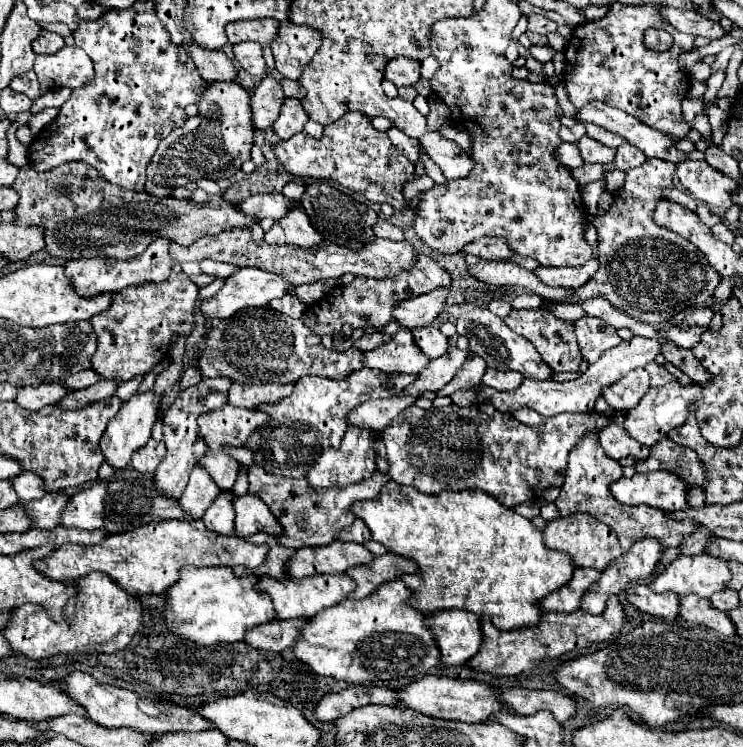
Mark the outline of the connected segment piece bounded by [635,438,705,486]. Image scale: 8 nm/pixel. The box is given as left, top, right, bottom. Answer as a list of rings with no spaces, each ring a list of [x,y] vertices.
[[[669,438],[659,440],[655,446],[651,446],[651,452],[645,460],[635,462],[635,472],[639,474],[647,474],[653,470],[673,472],[689,486],[705,484],[701,462],[697,462],[697,456],[693,454],[693,450],[685,446],[677,446]]]

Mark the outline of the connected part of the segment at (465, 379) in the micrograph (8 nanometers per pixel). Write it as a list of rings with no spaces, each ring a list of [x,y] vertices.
[[[469,354],[469,358],[465,360],[465,364],[459,368],[459,372],[455,374],[453,382],[449,382],[441,392],[437,392],[439,396],[449,396],[455,390],[467,390],[471,386],[481,384],[481,376],[485,374],[487,364],[485,360],[479,360],[477,354]]]

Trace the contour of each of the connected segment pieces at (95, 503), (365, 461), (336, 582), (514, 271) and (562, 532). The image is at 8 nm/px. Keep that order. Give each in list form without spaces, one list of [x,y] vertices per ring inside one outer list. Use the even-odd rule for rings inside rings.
[[[93,482],[73,494],[59,518],[63,528],[97,530],[105,518],[105,482]]]
[[[347,428],[341,446],[323,450],[319,460],[315,462],[315,466],[307,472],[307,482],[313,490],[323,490],[323,488],[343,488],[349,486],[353,482],[361,482],[365,478],[369,478],[375,472],[375,454],[373,454],[373,440],[379,438],[379,434],[369,434],[369,430],[361,430],[361,428]]]
[[[317,574],[317,576],[307,576],[301,580],[293,580],[293,578],[273,580],[273,578],[261,576],[257,580],[257,590],[271,596],[271,602],[279,620],[313,618],[317,612],[345,600],[347,594],[355,590],[355,582],[347,574]]]
[[[479,260],[477,264],[469,266],[469,276],[487,282],[487,284],[495,284],[495,286],[523,286],[529,292],[539,294],[541,298],[563,298],[567,294],[571,294],[569,290],[563,288],[549,288],[543,282],[539,282],[533,272],[517,266],[515,262],[487,262],[487,260]]]
[[[569,514],[565,518],[557,518],[557,520],[547,522],[547,526],[543,530],[543,542],[547,548],[569,554],[577,568],[603,570],[613,558],[621,556],[619,540],[613,534],[613,530],[609,530],[609,526],[605,526],[603,522],[589,518],[589,514]]]

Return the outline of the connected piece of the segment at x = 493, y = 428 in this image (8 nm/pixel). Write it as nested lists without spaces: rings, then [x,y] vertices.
[[[449,404],[449,406],[443,406],[443,408],[429,408],[429,410],[421,410],[421,408],[417,408],[417,406],[409,406],[409,408],[405,408],[405,410],[381,432],[381,440],[383,440],[385,446],[387,446],[387,462],[389,462],[389,472],[387,472],[387,474],[389,474],[389,478],[391,478],[393,482],[397,482],[397,484],[401,484],[401,486],[413,486],[413,488],[417,488],[417,490],[423,492],[423,494],[439,494],[439,492],[443,492],[443,490],[479,488],[479,490],[485,490],[487,494],[491,494],[493,498],[497,498],[499,504],[507,506],[507,508],[513,508],[513,506],[517,506],[517,504],[521,504],[521,502],[541,498],[543,492],[545,492],[545,488],[549,488],[549,486],[561,488],[563,478],[565,478],[565,468],[567,468],[567,456],[569,456],[569,452],[577,446],[577,442],[579,442],[585,434],[589,434],[589,432],[593,432],[593,430],[601,430],[601,428],[605,428],[605,426],[609,426],[609,424],[613,424],[613,420],[611,420],[609,416],[601,414],[601,412],[595,412],[595,410],[585,412],[585,414],[557,414],[557,416],[551,416],[551,418],[543,418],[543,422],[537,424],[537,426],[525,426],[525,424],[517,422],[517,420],[513,418],[513,414],[509,414],[509,412],[499,412],[499,410],[493,408],[491,404],[471,404],[471,406],[467,406],[467,408],[459,408],[459,406],[455,406],[455,404]]]

